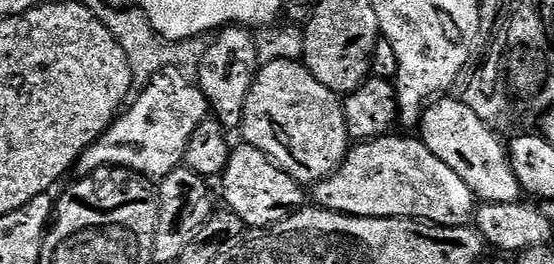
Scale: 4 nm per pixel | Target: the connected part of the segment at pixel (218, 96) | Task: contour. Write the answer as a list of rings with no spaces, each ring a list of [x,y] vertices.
[[[227,27],[215,39],[216,41],[204,51],[203,58],[199,61],[197,84],[200,91],[207,96],[214,120],[222,123],[224,129],[234,131],[242,126],[245,99],[249,99],[249,91],[253,87],[255,77],[259,74],[261,62],[250,28]]]

